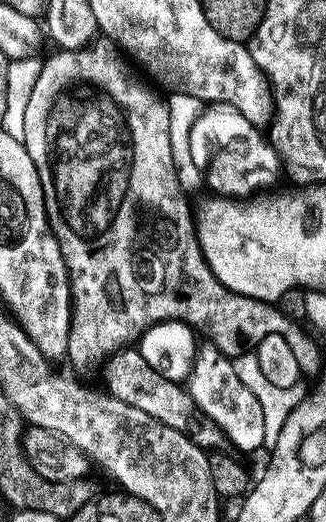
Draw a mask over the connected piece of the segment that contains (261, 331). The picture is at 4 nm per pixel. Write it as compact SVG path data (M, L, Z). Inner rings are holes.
M60 49L51 59L48 60L47 58L43 62L40 76L38 76L33 87L33 94L29 98L29 104L26 105L24 138L22 140L39 173L41 188L43 189L43 203L47 209L47 223L50 224L52 232L55 233L63 263L67 266L67 276L71 290L71 317L67 328L65 358L68 358L79 370L91 370L94 366L102 367L112 354L138 343L143 334L159 322L186 322L188 326L198 331L202 337L204 334L211 341L208 343L214 349L221 354L226 354L232 360L246 355L256 342L261 341L262 338L270 334L280 334L288 339L293 337L297 333L296 323L292 319L286 318L280 312L278 305L238 294L227 286L223 286L221 280L217 280L217 276L209 268L207 261L203 259L203 250L199 246L199 240L195 233L193 206L191 210L186 196L183 195L182 188L179 187L181 175L175 169L175 161L171 155L169 108L164 95L158 89L155 89L156 91L150 90L146 86L148 83L142 77L139 79L127 74L126 64L128 65L128 63L122 57L119 57L119 59L114 58L111 54L98 54L93 49ZM151 210L167 210L167 222L163 218L154 218L151 215Z

